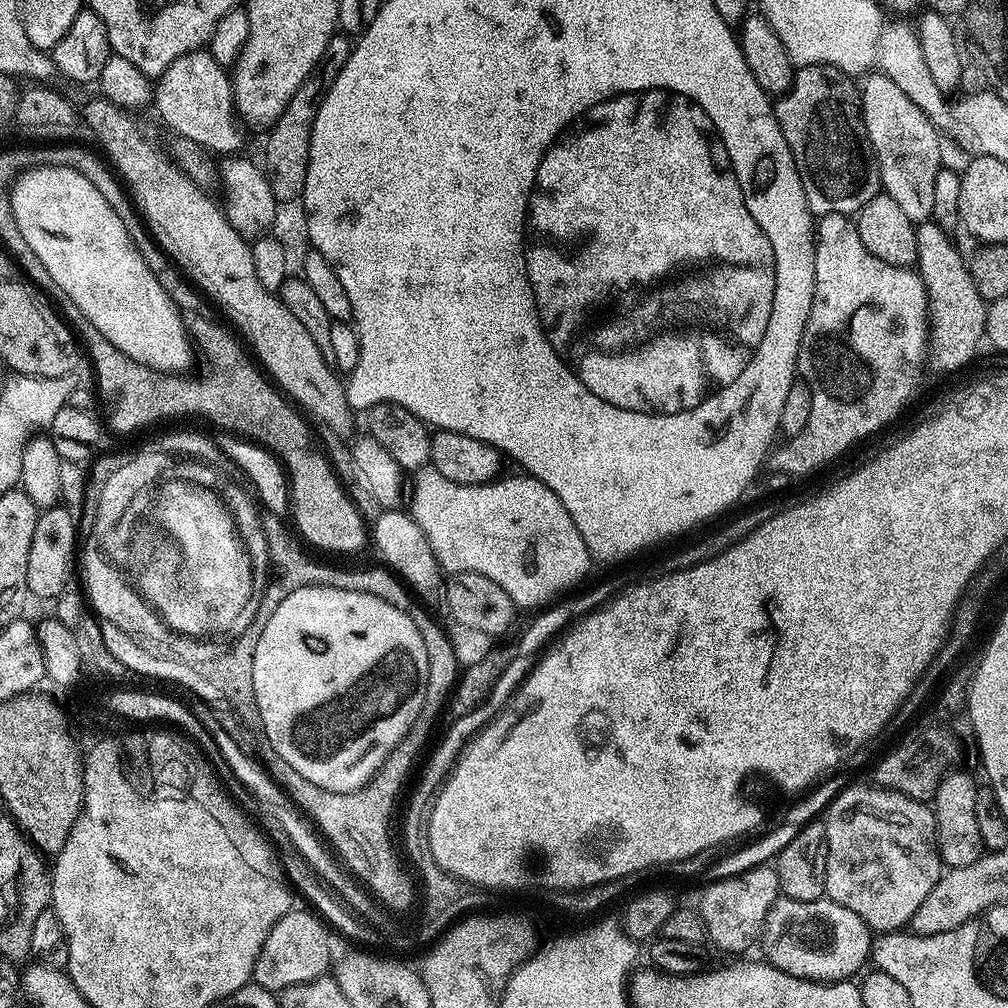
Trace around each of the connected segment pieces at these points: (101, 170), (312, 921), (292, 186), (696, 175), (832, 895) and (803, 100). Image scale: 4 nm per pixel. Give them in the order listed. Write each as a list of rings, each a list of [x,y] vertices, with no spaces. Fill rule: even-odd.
[[[36,146],[32,148],[36,156],[31,156],[31,154],[29,154],[28,156],[24,156],[24,160],[42,160],[46,166],[78,170],[78,174],[82,174],[88,179],[94,186],[94,190],[98,190],[102,194],[102,198],[106,198],[106,202],[110,202],[110,206],[116,209],[118,218],[122,218],[126,230],[132,235],[132,241],[136,243],[136,248],[142,254],[146,266],[150,266],[154,269],[158,282],[162,287],[168,289],[168,295],[171,296],[177,308],[183,310],[185,313],[204,312],[208,307],[210,308],[209,301],[189,283],[184,273],[168,259],[166,253],[161,250],[160,245],[153,240],[151,232],[148,231],[143,219],[138,215],[137,209],[134,207],[125,185],[117,179],[113,169],[109,167],[103,159],[100,161],[94,153],[87,152],[84,148],[68,147],[72,146]]]
[[[290,911],[270,930],[252,971],[252,980],[259,988],[264,988],[273,994],[279,994],[285,988],[295,984],[317,980],[318,977],[329,971],[329,929],[319,915],[313,914],[311,911],[308,912]]]
[[[347,35],[332,36],[330,42],[326,42],[326,50],[322,50],[322,58],[318,58],[306,82],[302,82],[302,86],[294,90],[294,98],[290,98],[284,113],[276,119],[275,124],[271,125],[269,132],[272,133],[269,134],[268,145],[264,148],[264,160],[268,163],[268,168],[266,167],[268,185],[277,202],[299,201],[304,195],[314,118],[318,118],[318,110],[322,102],[326,102],[326,94],[330,94],[338,74],[342,74],[353,47],[353,41]]]
[[[651,88],[645,92],[623,92],[621,96],[611,96],[601,104],[593,106],[589,112],[584,113],[561,135],[556,143],[548,147],[548,152],[538,166],[536,187],[533,188],[532,199],[528,202],[524,257],[526,258],[528,281],[532,287],[532,293],[536,299],[536,309],[540,315],[540,323],[544,326],[544,333],[547,334],[548,341],[552,343],[552,349],[580,379],[582,386],[586,386],[586,390],[590,390],[590,394],[602,398],[604,404],[618,406],[622,412],[650,412],[653,416],[669,416],[679,412],[690,412],[694,406],[705,403],[709,396],[721,388],[730,386],[730,382],[734,382],[734,378],[738,378],[738,374],[742,374],[742,370],[746,370],[750,358],[756,355],[758,342],[764,340],[766,325],[770,323],[774,310],[774,290],[778,283],[774,266],[774,246],[768,241],[766,234],[762,234],[758,222],[754,218],[750,218],[748,201],[742,194],[740,180],[732,169],[732,158],[726,154],[726,146],[720,137],[720,130],[714,122],[710,122],[706,110],[702,110],[702,106],[698,106],[688,96],[684,96],[680,92],[668,92],[665,88]]]
[[[869,784],[841,788],[823,813],[828,843],[824,890],[827,899],[854,910],[873,933],[898,932],[911,925],[914,910],[922,906],[926,894],[934,890],[942,875],[940,847],[936,845],[936,814],[925,801]]]
[[[805,64],[795,69],[790,90],[775,101],[776,120],[790,146],[802,178],[806,202],[817,216],[833,212],[859,214],[870,198],[881,195],[880,167],[866,134],[860,94],[853,77],[829,64]]]

